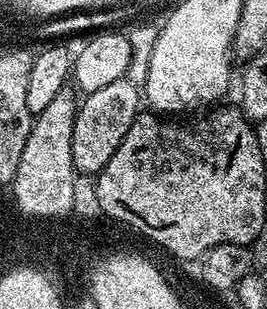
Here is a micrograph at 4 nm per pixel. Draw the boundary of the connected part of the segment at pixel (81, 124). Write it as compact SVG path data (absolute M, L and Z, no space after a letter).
M125 77L106 85L102 89L94 89L94 93L84 95L76 109L76 120L73 127L73 165L81 176L95 177L100 170L114 157L114 149L122 145L122 137L130 133L130 125L134 125L136 116L142 111L142 91L139 86Z

